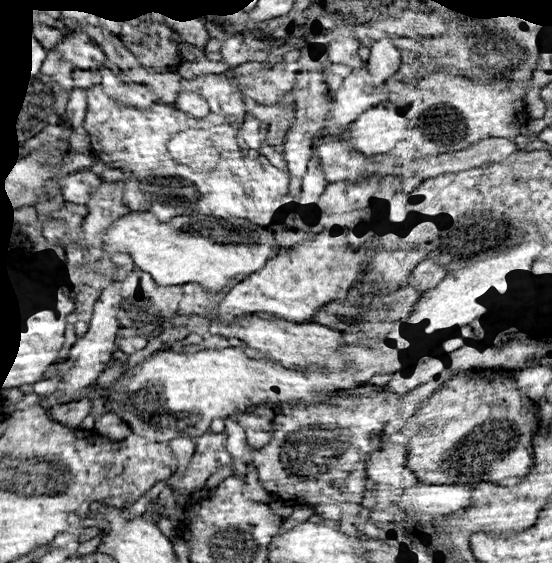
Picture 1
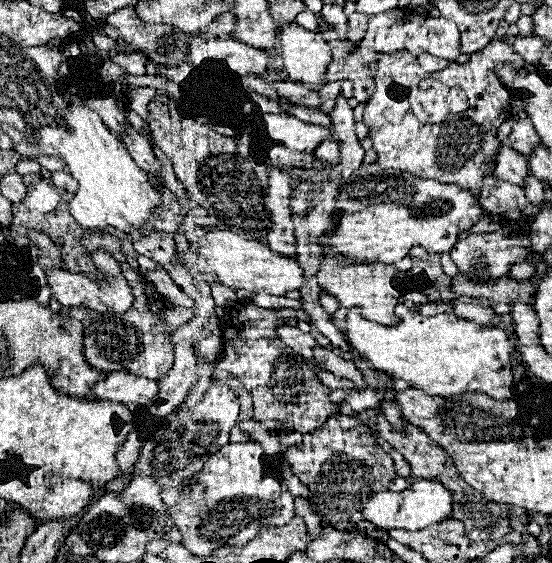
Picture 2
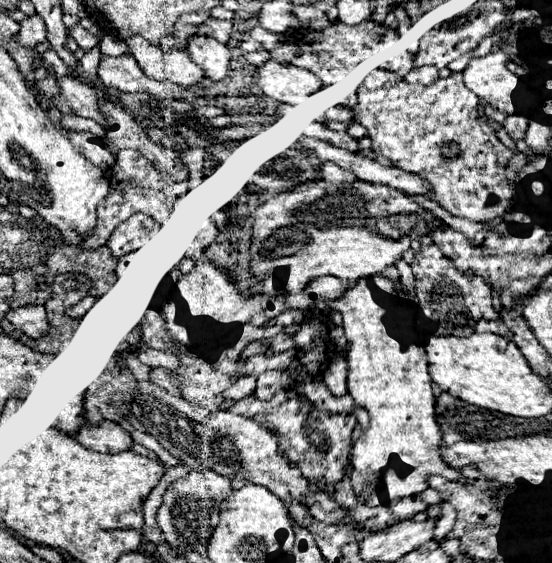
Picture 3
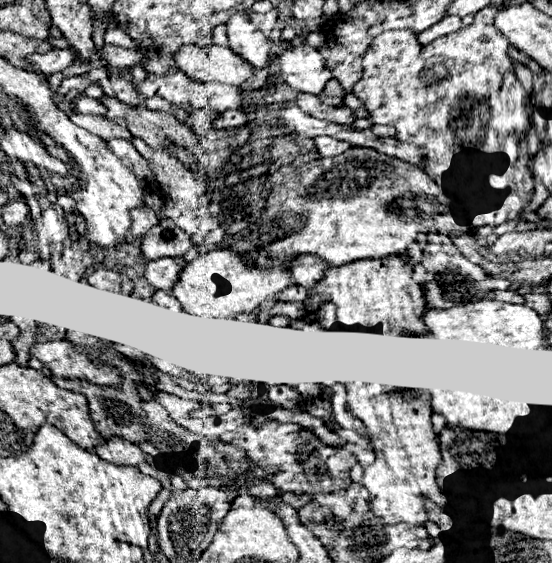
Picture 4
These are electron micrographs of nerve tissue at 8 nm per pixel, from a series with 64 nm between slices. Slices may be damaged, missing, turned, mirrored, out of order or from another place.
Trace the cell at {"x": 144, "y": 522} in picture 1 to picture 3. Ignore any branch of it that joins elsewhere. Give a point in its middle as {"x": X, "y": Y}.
{"x": 390, "y": 545}

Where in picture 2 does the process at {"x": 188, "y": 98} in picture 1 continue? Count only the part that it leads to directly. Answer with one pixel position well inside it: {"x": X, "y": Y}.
{"x": 431, "y": 64}

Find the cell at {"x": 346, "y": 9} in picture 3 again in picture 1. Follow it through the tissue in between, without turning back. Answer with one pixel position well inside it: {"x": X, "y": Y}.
{"x": 274, "y": 4}

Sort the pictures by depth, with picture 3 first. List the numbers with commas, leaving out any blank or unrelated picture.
3, 4, 2, 1

